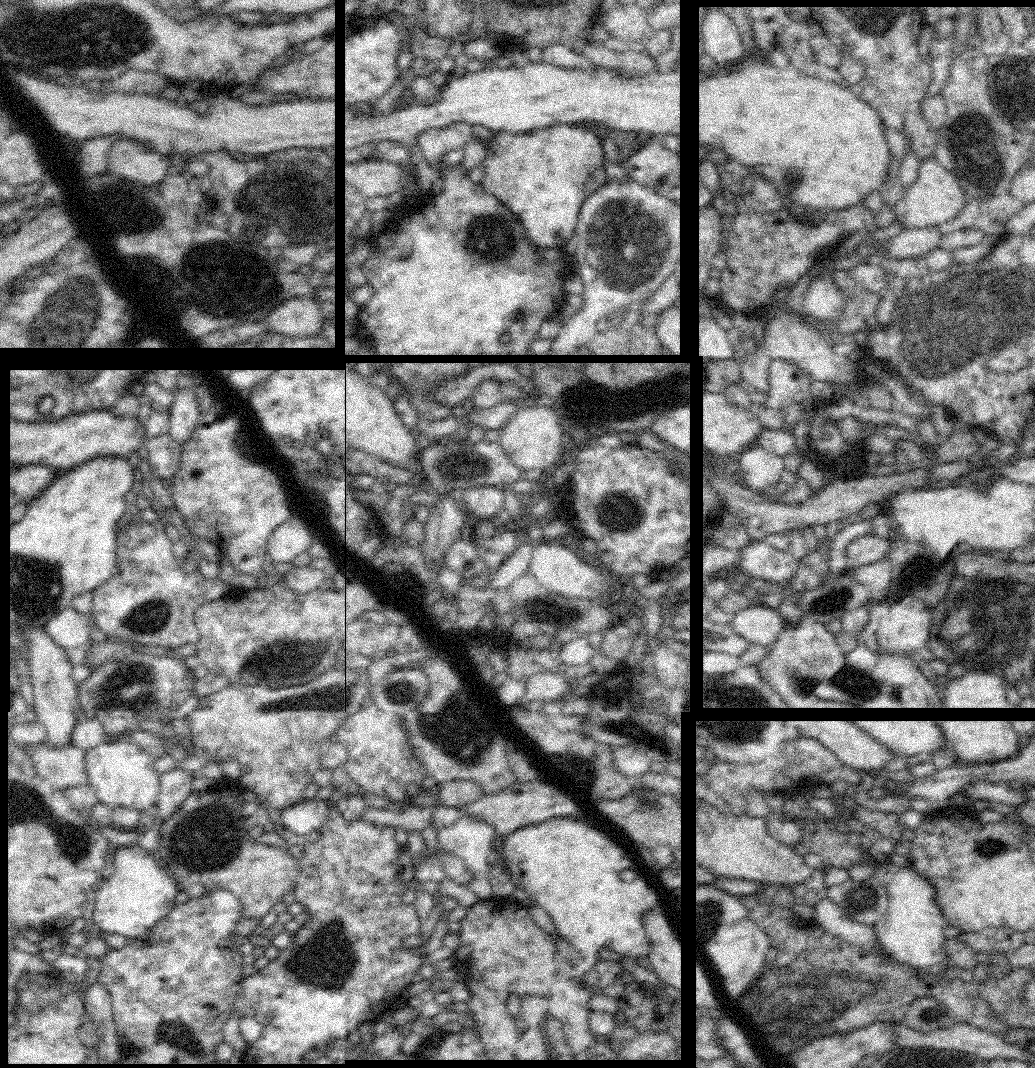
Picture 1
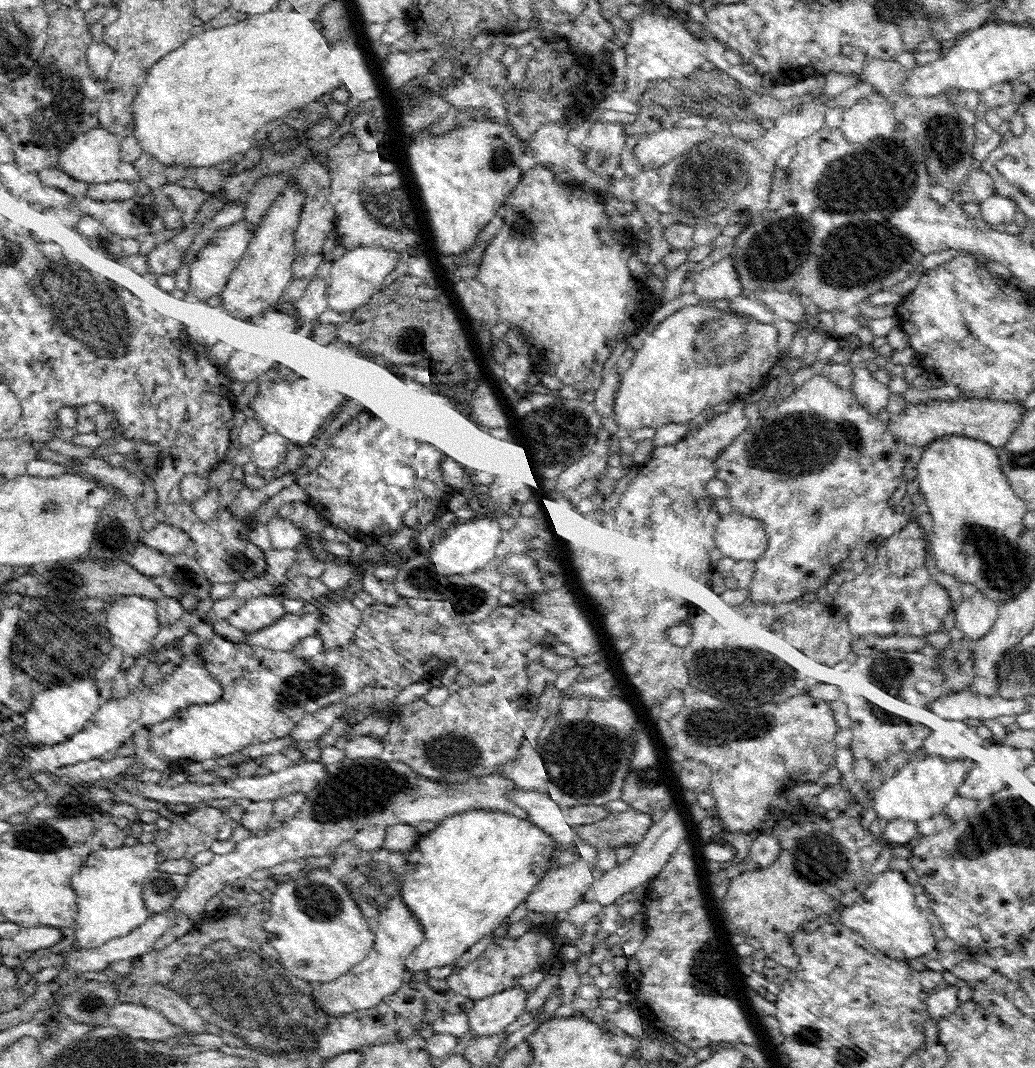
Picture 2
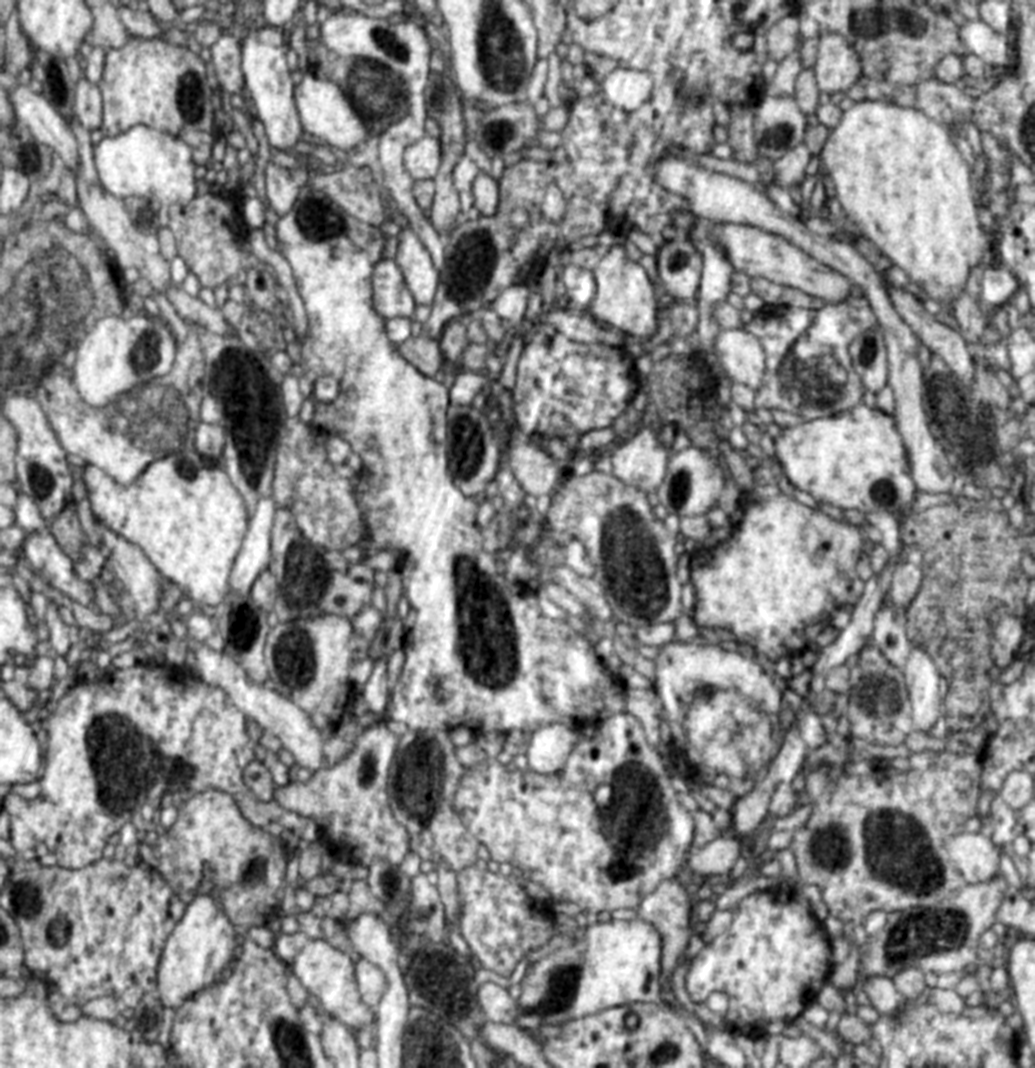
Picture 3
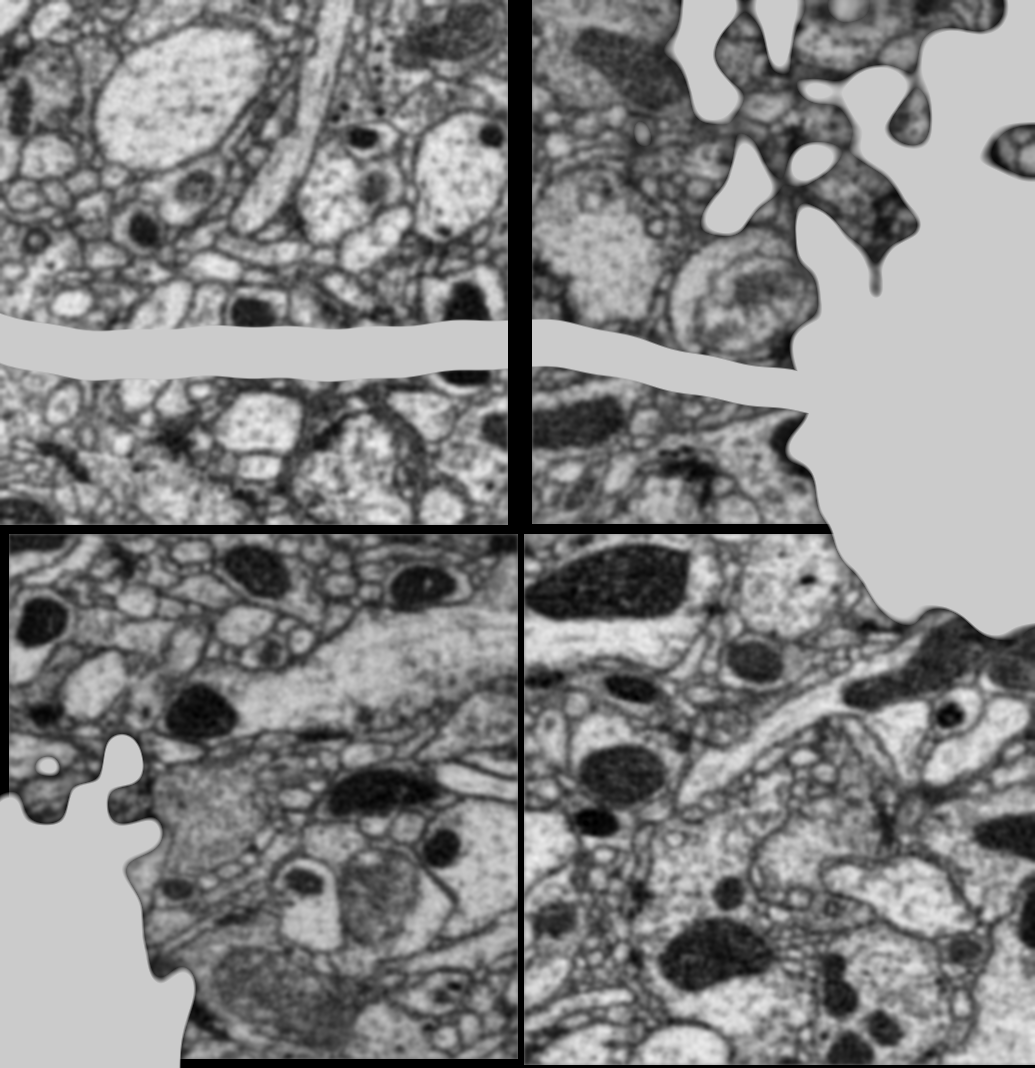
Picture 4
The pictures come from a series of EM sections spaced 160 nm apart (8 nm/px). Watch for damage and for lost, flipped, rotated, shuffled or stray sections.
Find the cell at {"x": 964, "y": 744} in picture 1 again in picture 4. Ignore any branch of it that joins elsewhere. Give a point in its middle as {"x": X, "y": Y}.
{"x": 88, "y": 693}

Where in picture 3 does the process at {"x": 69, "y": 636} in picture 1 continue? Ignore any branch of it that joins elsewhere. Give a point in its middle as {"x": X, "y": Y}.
{"x": 496, "y": 1004}

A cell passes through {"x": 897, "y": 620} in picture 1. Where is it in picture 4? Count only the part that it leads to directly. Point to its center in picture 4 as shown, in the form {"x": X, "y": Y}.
{"x": 138, "y": 601}

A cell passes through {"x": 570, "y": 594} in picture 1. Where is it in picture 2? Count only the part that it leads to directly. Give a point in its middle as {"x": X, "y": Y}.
{"x": 468, "y": 548}

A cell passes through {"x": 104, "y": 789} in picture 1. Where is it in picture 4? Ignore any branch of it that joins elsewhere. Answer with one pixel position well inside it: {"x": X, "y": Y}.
{"x": 1003, "y": 720}

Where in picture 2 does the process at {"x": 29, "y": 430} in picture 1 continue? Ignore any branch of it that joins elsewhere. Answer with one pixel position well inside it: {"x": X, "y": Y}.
{"x": 993, "y": 423}

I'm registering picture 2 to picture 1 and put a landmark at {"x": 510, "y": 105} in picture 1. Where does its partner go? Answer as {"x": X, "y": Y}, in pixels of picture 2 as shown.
{"x": 496, "y": 92}

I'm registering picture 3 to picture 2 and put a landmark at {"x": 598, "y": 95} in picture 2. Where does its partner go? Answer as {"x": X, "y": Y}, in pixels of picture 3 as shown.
{"x": 956, "y": 582}

